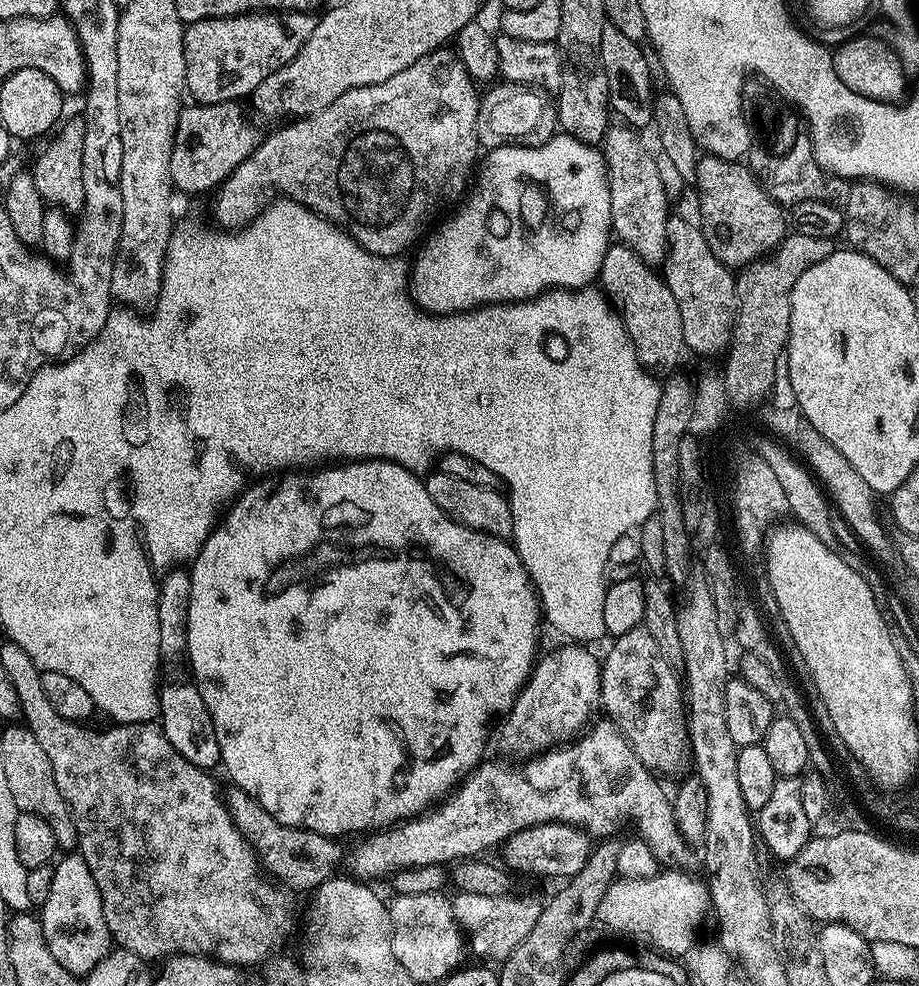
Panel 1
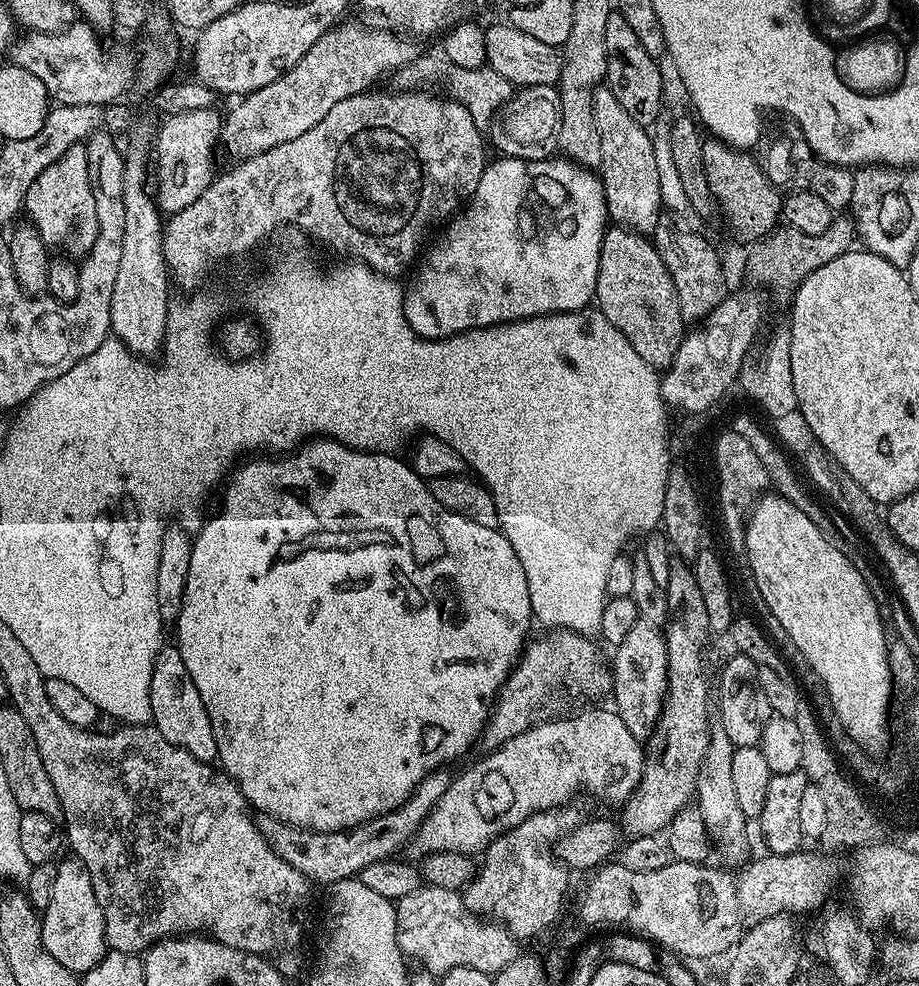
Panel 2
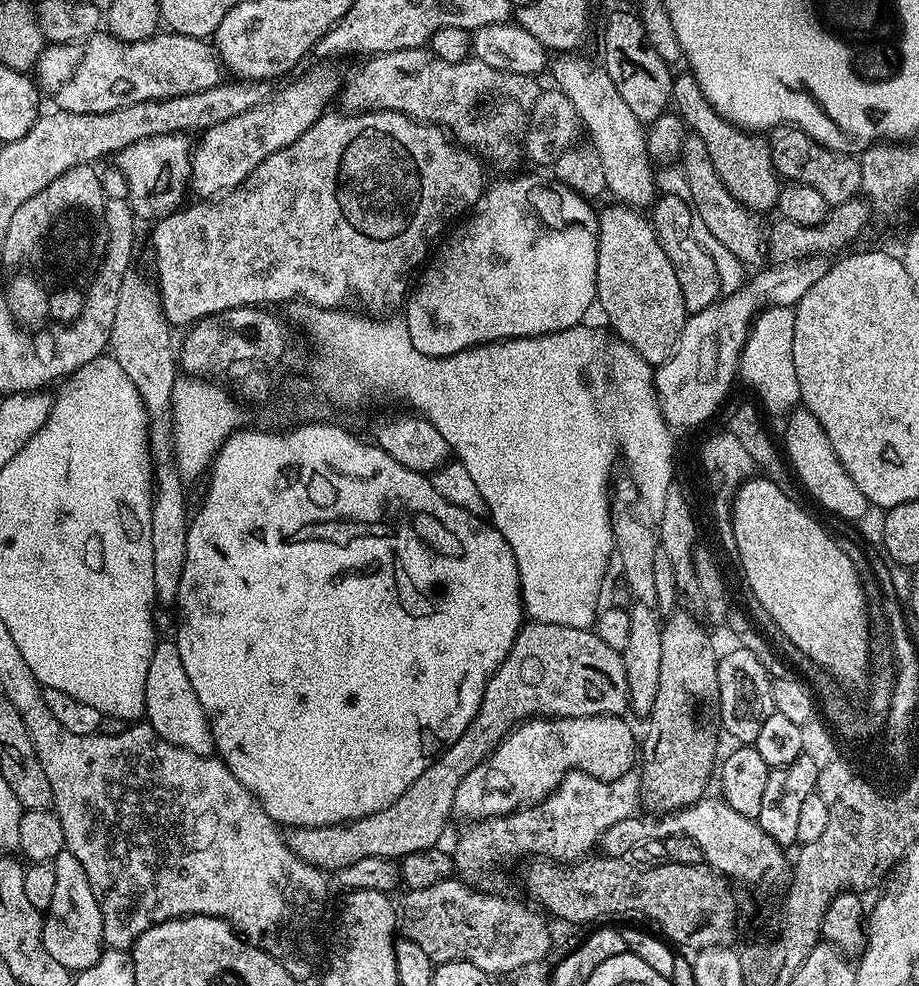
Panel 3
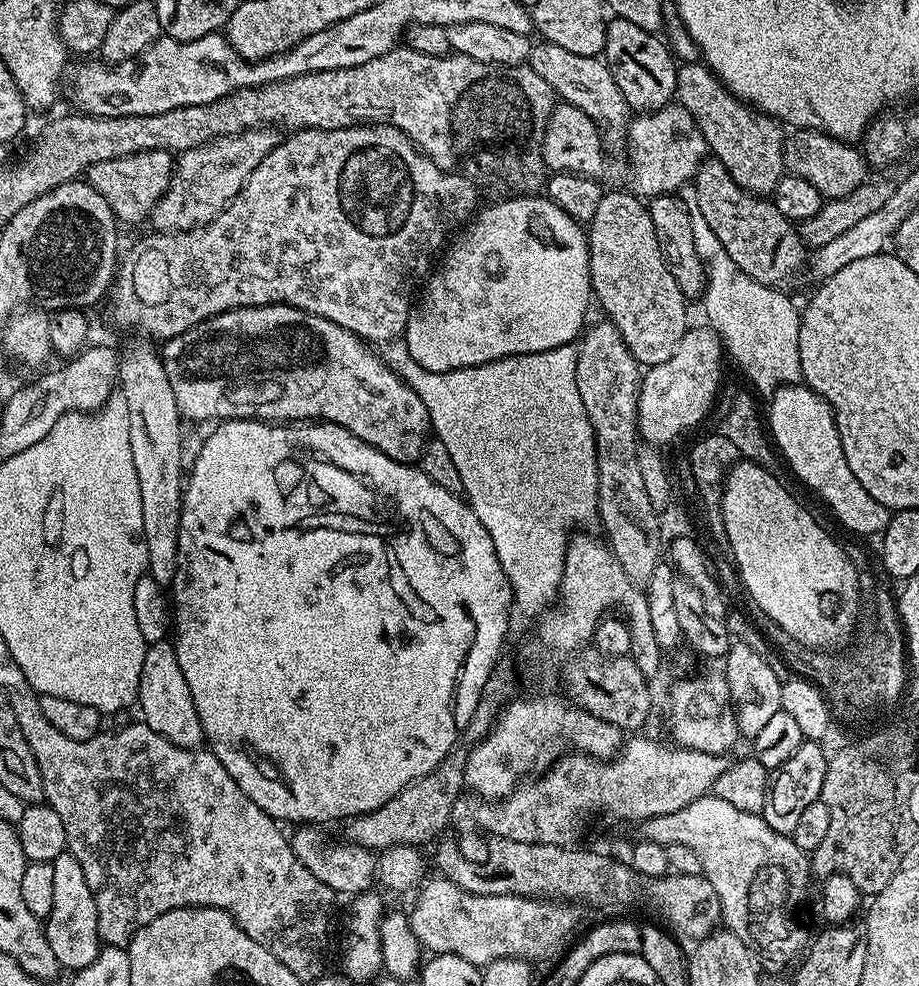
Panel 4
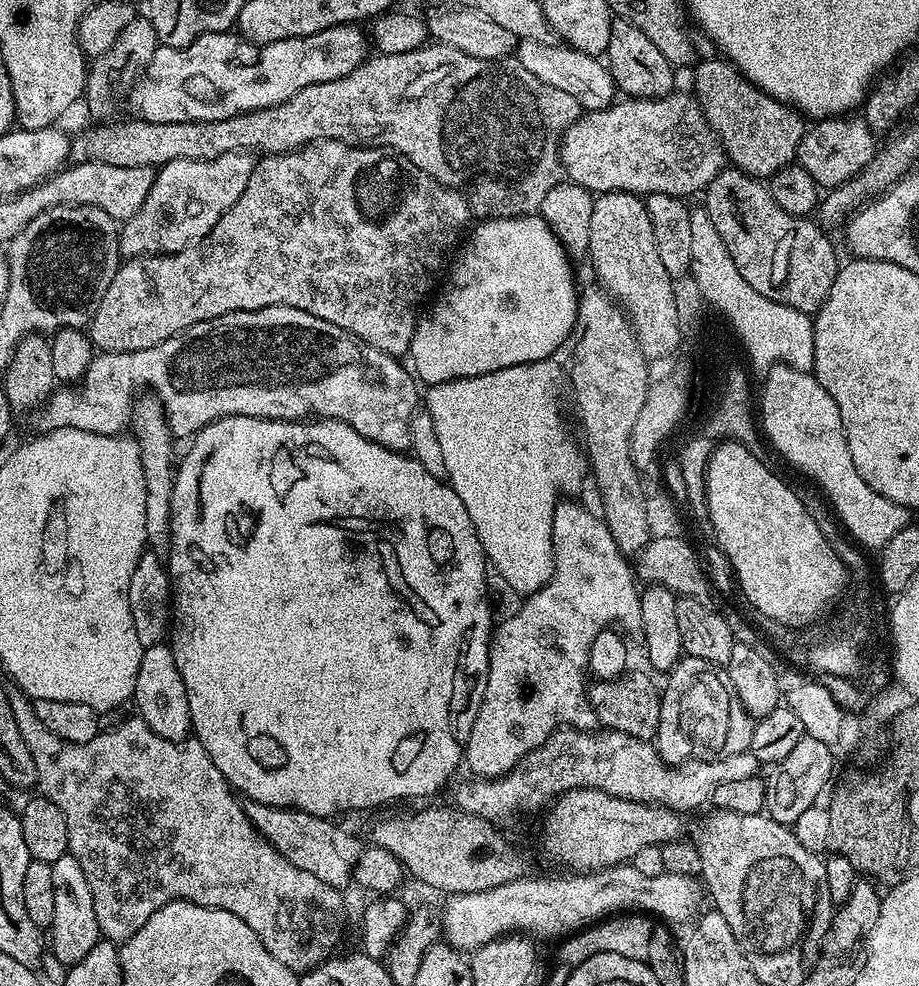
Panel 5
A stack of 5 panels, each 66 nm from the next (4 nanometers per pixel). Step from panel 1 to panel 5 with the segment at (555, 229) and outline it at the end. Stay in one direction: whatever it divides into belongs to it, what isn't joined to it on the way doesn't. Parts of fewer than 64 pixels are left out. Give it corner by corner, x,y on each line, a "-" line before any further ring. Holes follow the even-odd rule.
494,216
477,224
480,225
467,233
468,241
466,236
464,249
457,254
452,269
451,264
447,269
448,281
439,285
436,301
434,296
427,305
428,313
426,308
417,319
414,338
408,347
415,379
425,380
428,386
555,357
576,326
578,287
572,281
573,261
543,216

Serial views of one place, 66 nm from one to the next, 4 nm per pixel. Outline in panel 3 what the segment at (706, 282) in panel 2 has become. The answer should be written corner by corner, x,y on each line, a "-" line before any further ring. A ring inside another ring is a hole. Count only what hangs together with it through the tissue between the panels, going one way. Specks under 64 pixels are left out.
672,192
665,196
664,193
657,195
650,209
650,219
662,250
666,250
666,258
670,258
670,266
674,266
674,274
678,274
678,286
682,286
684,305
691,314
717,303
722,293
713,259
691,236
690,220
693,211
689,201
683,195
680,196

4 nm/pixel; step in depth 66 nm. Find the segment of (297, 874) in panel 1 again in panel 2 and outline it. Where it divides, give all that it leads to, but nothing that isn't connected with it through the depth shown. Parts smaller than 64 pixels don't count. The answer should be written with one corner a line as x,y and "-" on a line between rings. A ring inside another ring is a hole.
437,770
431,772
429,776
424,776
422,782
406,798
402,806
390,810
373,820
367,820
356,828
346,828
342,832
315,832
309,828
299,828
293,824
284,824
281,820
274,819
273,816
261,815
258,823
260,833
266,838
266,842
282,858
282,862
290,862
298,874
302,874
306,879
312,881
313,885
331,886
337,884
339,880
351,880
359,877
360,871
370,862
387,860
393,857
404,843
411,841
416,835
416,831
422,826
422,822
434,810
434,806
450,790
453,773
448,770

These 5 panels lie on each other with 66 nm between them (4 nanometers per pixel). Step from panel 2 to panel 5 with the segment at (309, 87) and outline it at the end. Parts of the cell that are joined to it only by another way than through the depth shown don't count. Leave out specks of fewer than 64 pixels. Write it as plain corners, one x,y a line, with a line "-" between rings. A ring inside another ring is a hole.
247,150
227,152
215,156
212,160
175,160
159,165
155,173
150,194
146,194
146,202
134,214
134,218
123,221
119,229
120,255
124,258
133,256
158,256
169,252
180,252
183,248
196,244
210,230
214,230
216,223
226,215
230,206
242,198
242,190
246,190
246,182
250,182
250,174
256,169
253,153

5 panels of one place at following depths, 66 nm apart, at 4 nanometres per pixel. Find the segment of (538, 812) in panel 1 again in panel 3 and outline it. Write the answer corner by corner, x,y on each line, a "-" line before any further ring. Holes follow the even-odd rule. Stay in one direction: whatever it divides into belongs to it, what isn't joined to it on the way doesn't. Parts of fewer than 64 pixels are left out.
561,716
557,718
533,718
516,725
505,736
503,742
466,778
454,794
453,809
458,817
465,816
465,821
479,822
489,820
491,816
505,816
517,812
530,804
536,804
546,798
561,784
562,778
569,771
590,773
599,780
614,781
633,769
634,756
638,748
627,719
618,716

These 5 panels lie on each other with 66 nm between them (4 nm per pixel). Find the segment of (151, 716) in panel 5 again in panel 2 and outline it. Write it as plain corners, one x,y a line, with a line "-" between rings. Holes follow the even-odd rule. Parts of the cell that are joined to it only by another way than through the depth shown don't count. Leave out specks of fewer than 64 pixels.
165,643
154,658
150,710
152,724
160,731
162,738
166,738
166,742
186,750
186,754
194,754
194,758
198,758
203,764
212,764
217,759
210,714
206,714
206,706
202,706
198,686
194,686
194,678
190,678
190,670
186,670
186,662
182,662
182,654
176,649
175,643

